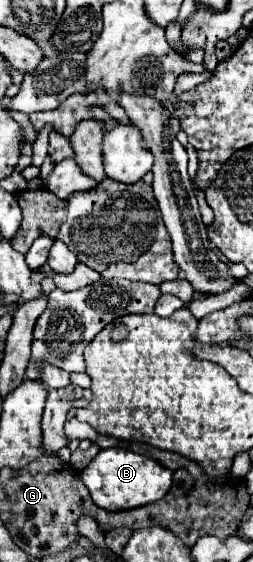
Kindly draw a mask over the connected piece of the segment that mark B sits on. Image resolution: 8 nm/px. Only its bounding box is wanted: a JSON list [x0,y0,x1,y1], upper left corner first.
[81,447,171,511]

